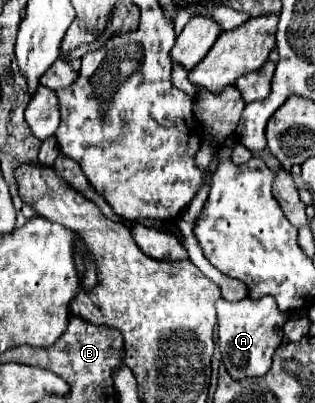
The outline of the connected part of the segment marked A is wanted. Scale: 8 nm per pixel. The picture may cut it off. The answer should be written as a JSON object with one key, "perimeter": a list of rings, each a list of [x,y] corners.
{"perimeter":[[[262,297],[260,301],[242,299],[238,303],[230,303],[224,299],[216,301],[218,311],[218,337],[220,337],[220,351],[222,363],[228,375],[234,381],[244,377],[262,377],[272,367],[272,355],[276,347],[282,343],[284,337],[284,323],[292,319],[290,313],[280,313],[276,309],[276,301],[272,297]]]}

